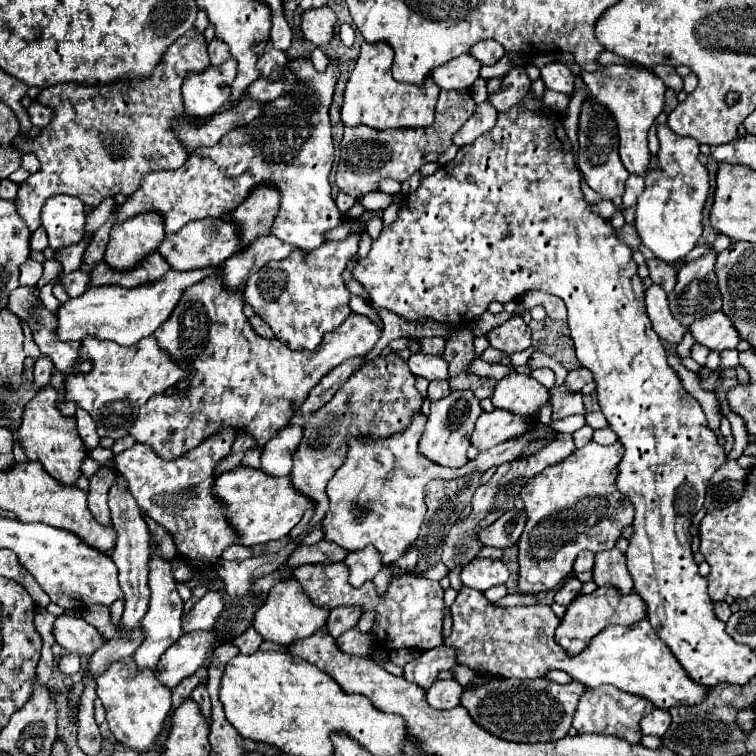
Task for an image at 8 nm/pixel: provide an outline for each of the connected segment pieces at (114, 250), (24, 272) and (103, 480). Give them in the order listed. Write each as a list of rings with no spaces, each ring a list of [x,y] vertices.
[[[140,213],[124,223],[116,223],[110,231],[104,261],[112,269],[132,269],[148,253],[156,251],[164,239],[164,221],[160,213]]]
[[[28,259],[24,265],[20,265],[20,285],[36,287],[38,279],[42,277],[42,265],[34,259]]]
[[[100,467],[96,475],[90,477],[90,489],[88,489],[88,509],[94,515],[96,521],[102,525],[110,525],[110,513],[108,513],[108,489],[114,481],[114,473]]]

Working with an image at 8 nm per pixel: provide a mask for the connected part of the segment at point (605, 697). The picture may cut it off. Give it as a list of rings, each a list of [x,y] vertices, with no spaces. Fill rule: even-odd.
[[[604,685],[600,689],[584,689],[578,709],[572,721],[572,727],[578,733],[600,733],[600,735],[616,735],[620,739],[626,739],[628,743],[640,743],[642,731],[640,731],[640,719],[648,715],[654,709],[650,701],[640,701],[640,697],[632,697],[612,685]]]

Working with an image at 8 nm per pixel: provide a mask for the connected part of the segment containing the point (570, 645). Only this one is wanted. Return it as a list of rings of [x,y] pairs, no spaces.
[[[604,585],[604,587],[598,587],[590,595],[576,597],[568,605],[568,611],[566,611],[564,619],[562,619],[560,627],[556,629],[556,643],[560,647],[564,647],[568,655],[578,655],[580,651],[586,649],[588,641],[596,633],[600,633],[604,627],[614,625],[614,623],[636,623],[636,621],[640,621],[644,617],[646,617],[646,603],[644,603],[644,599],[636,591],[624,595],[616,587]]]

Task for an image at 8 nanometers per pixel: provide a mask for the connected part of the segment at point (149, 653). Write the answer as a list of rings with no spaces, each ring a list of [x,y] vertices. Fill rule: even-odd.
[[[152,551],[150,553],[150,573],[148,573],[148,587],[150,587],[150,601],[148,601],[148,611],[144,615],[142,621],[142,629],[146,633],[144,643],[136,649],[134,653],[134,661],[138,667],[148,667],[148,669],[156,669],[162,653],[178,639],[182,637],[180,633],[180,617],[182,617],[182,609],[184,609],[184,601],[180,599],[178,591],[176,591],[176,579],[172,577],[172,565],[168,559],[162,557],[160,551]]]

